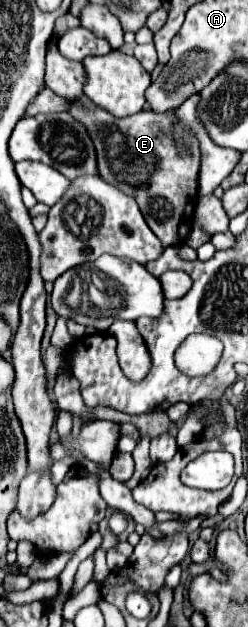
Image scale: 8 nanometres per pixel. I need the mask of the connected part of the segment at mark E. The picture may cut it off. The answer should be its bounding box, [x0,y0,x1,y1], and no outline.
[69,98,201,248]

